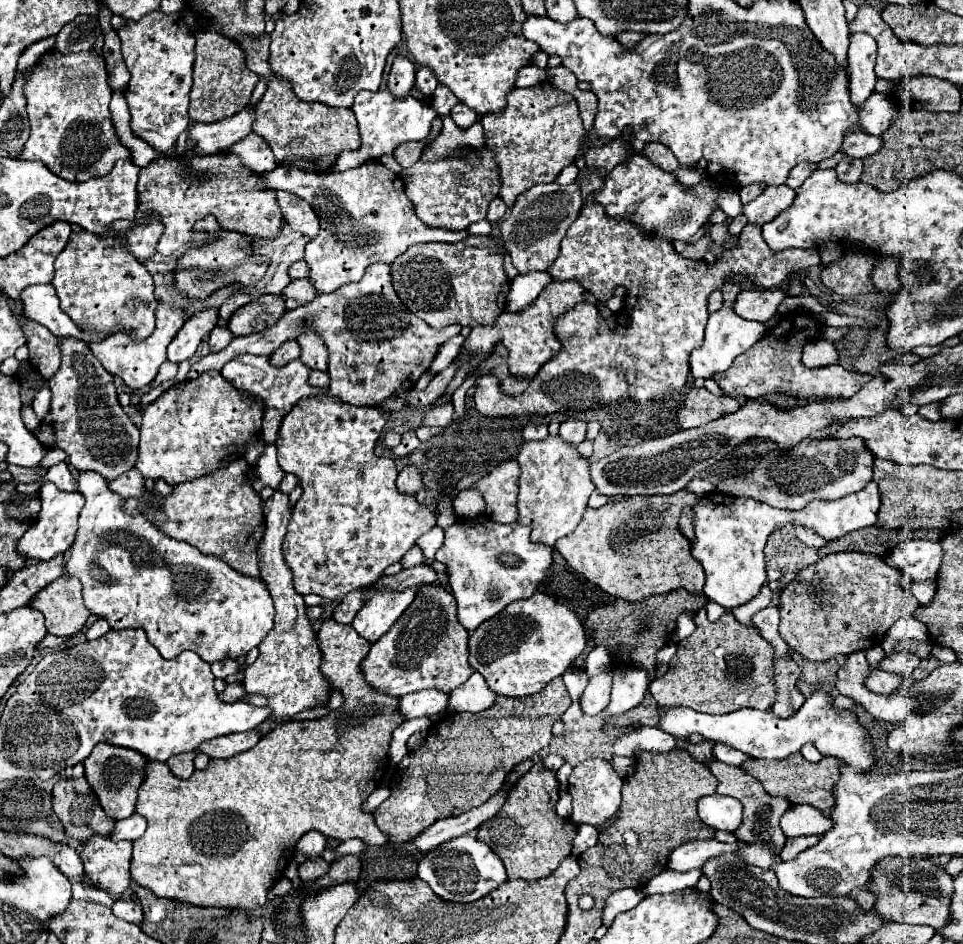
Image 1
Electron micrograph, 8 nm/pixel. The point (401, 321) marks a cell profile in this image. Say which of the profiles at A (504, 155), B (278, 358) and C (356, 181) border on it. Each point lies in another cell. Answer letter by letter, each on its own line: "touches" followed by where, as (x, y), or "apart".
A: apart
B: touches (282, 344)
C: touches (355, 281)

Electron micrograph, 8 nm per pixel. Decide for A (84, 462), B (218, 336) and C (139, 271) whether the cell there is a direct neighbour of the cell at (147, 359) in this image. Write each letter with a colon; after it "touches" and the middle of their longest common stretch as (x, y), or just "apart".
A: touches (100, 362)
B: apart
C: touches (131, 336)

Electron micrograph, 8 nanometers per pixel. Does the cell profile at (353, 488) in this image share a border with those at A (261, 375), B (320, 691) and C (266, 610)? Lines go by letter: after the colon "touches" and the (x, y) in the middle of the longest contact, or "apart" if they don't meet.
A: touches (291, 409)
B: touches (284, 558)
C: apart

